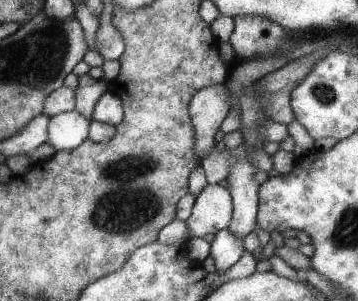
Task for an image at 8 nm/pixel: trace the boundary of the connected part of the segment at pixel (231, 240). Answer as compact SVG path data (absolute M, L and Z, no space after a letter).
M227 228L216 231L210 243L210 256L216 265L216 271L225 273L240 261L244 254L243 240L233 235Z

